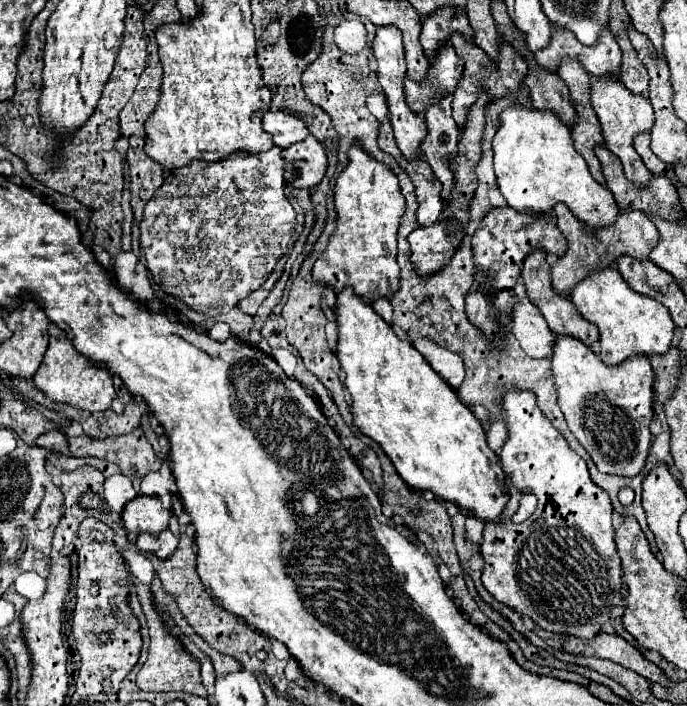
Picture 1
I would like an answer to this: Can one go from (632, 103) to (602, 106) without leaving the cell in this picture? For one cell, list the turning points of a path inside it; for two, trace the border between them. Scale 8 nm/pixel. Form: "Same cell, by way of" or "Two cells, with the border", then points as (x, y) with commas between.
Same cell, by way of (606, 99)

